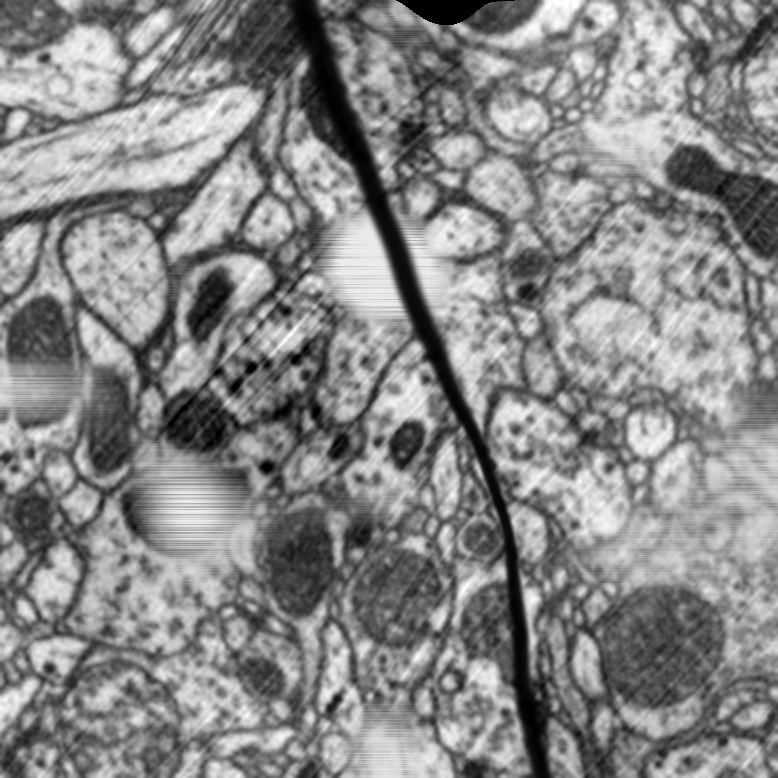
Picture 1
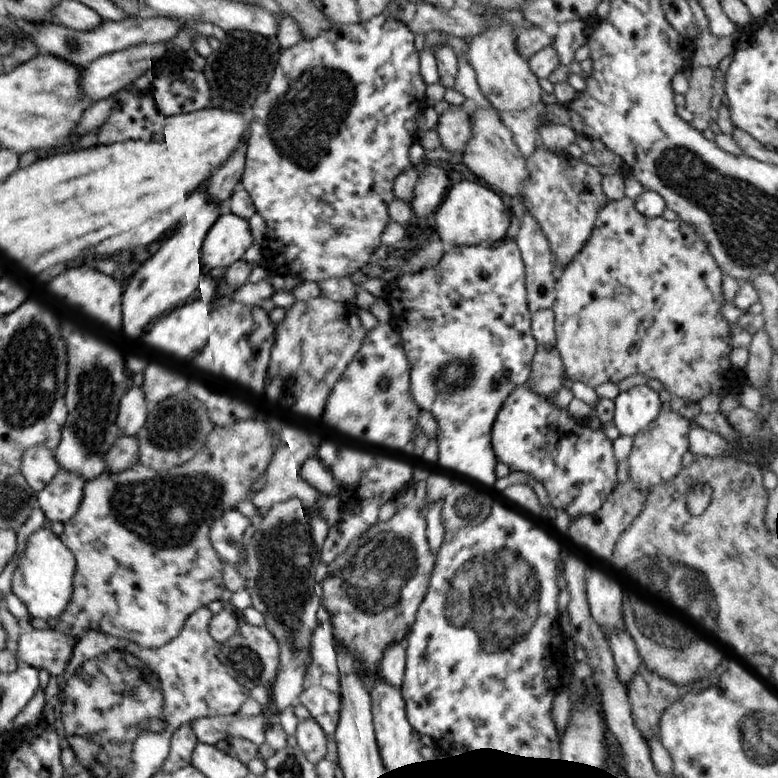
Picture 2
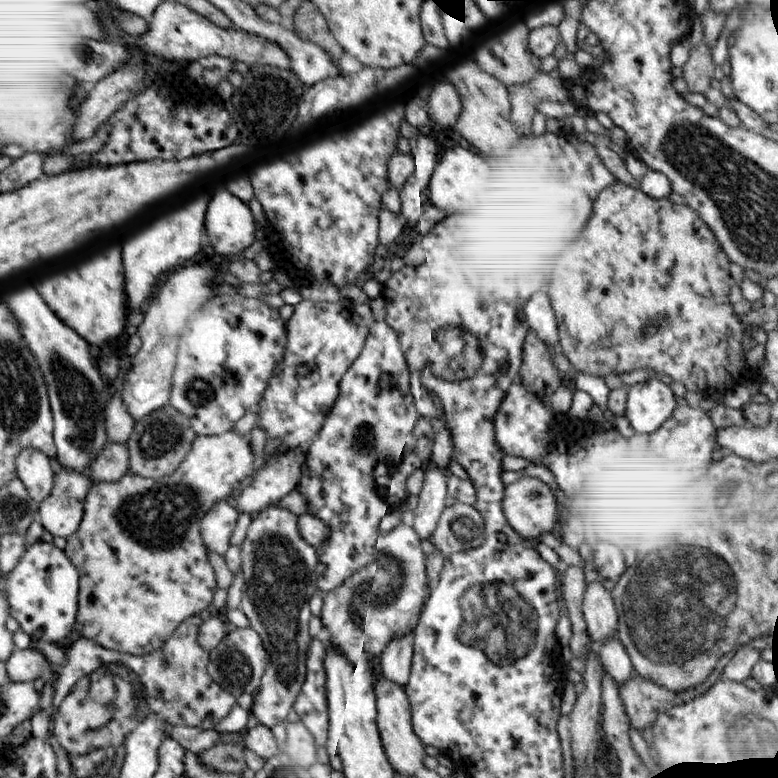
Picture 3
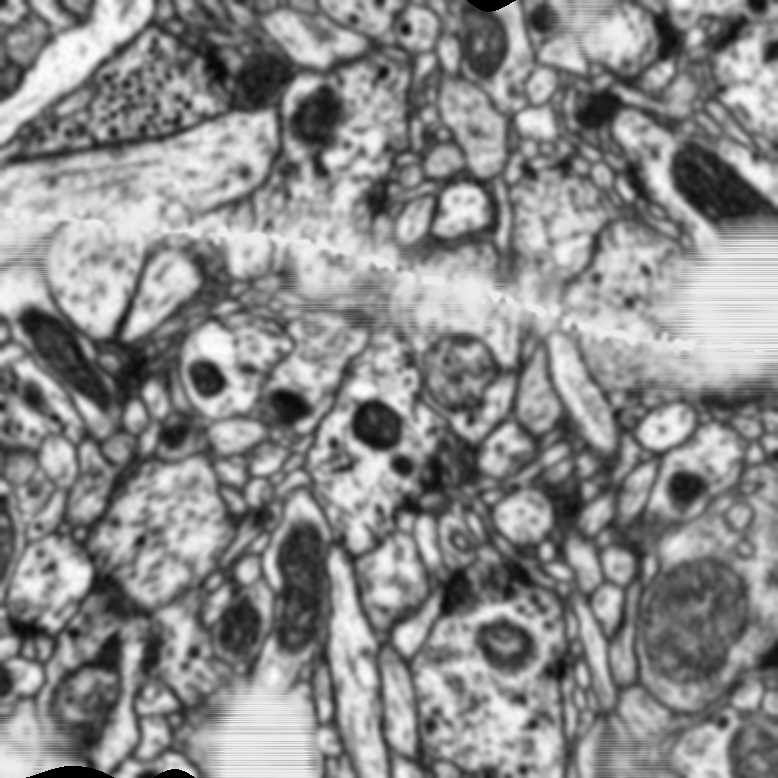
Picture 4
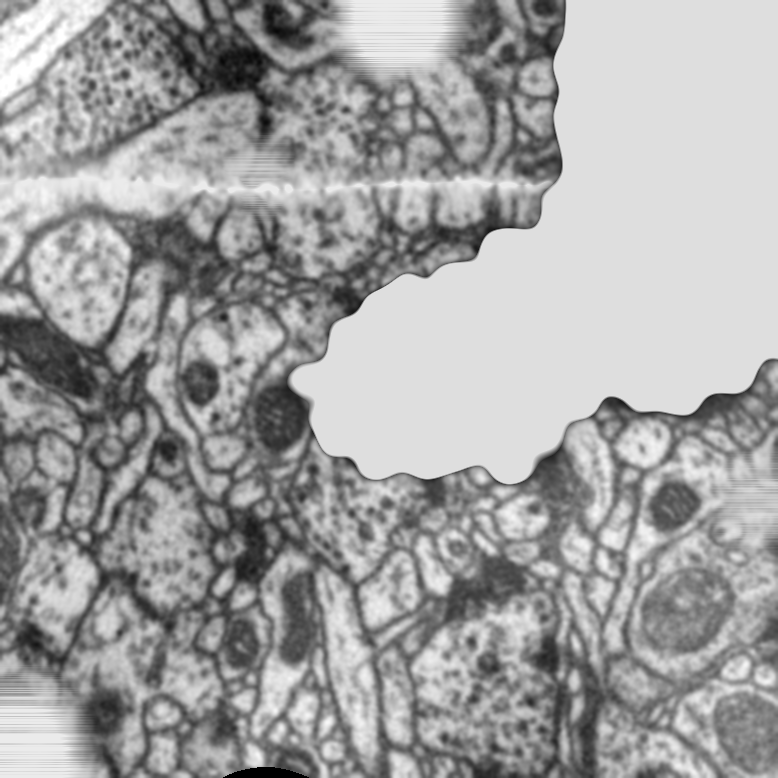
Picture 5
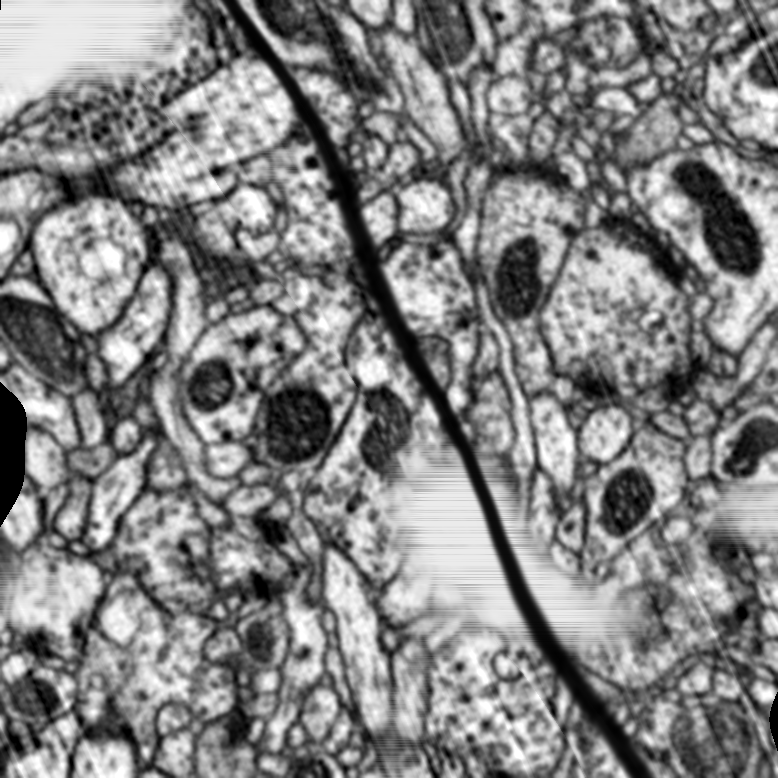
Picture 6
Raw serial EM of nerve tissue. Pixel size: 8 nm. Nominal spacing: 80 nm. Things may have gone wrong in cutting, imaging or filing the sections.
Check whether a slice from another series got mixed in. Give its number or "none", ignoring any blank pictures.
none

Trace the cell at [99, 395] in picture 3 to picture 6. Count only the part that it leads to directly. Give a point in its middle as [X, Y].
[22, 313]

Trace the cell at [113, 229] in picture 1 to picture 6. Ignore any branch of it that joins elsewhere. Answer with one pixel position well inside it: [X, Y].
[93, 306]

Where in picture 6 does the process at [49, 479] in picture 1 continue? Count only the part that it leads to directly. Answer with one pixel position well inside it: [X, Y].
[44, 460]

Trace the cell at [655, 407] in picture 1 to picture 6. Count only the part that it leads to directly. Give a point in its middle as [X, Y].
[603, 435]

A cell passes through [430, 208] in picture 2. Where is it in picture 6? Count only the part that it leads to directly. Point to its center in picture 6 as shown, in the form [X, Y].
[376, 224]

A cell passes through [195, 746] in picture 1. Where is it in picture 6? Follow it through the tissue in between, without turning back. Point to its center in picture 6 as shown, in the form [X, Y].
[176, 753]

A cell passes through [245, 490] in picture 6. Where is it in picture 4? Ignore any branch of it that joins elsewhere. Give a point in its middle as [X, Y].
[268, 463]

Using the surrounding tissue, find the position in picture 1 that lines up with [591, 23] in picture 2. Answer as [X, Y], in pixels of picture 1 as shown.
[600, 46]

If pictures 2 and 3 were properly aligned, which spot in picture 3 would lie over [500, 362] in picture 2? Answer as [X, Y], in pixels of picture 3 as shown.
[497, 343]

